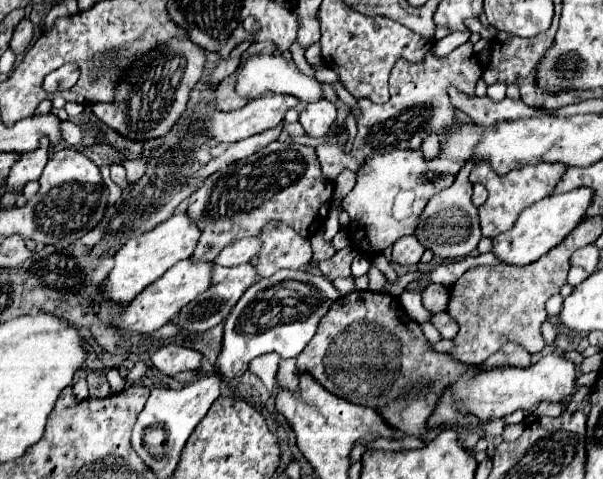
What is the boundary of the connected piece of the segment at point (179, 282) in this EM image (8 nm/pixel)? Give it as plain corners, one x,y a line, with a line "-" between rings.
191,258
177,262
173,268
169,268
159,280
155,280
153,284
149,284
127,308
123,314
119,314
113,324
119,326
121,330
127,332
137,332
137,334
149,334
157,328
161,328
163,324
167,324
183,306
187,306
189,302
193,302
193,298
197,298
199,294
203,294
203,290
209,288
209,280
213,274
213,266
217,266
215,262
195,262

